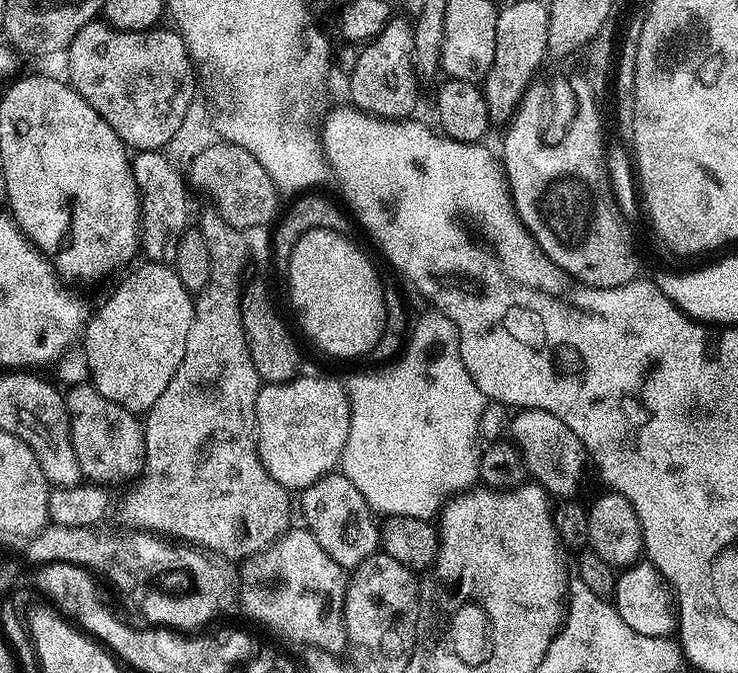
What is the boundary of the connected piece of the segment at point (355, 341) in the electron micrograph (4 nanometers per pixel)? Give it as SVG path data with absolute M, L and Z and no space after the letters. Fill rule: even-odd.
M321 228L310 230L306 236L300 239L300 244L294 246L294 254L290 265L290 273L292 272L292 304L296 307L297 314L300 315L300 324L308 331L309 338L316 340L317 346L324 348L325 354L328 356L360 356L363 352L365 355L366 350L370 350L378 342L382 327L382 279L380 280L379 274L372 269L371 262L364 260L363 254L356 252L354 245L348 244L348 238L347 235L339 232L331 232Z

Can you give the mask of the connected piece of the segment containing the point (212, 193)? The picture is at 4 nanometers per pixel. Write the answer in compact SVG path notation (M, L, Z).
M220 143L203 150L186 168L186 180L194 189L212 199L211 207L235 228L243 230L252 225L269 225L278 214L278 193L270 174L262 170L258 158L237 144Z

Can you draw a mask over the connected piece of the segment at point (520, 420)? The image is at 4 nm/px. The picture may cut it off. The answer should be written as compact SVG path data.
M537 408L517 411L510 420L510 436L523 453L524 465L533 481L539 482L553 497L572 498L577 495L575 492L584 480L584 463L587 465L590 457L578 434L574 434L562 418Z

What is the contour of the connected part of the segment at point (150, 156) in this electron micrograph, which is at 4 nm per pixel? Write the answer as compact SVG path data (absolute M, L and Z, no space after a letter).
M161 151L139 152L132 161L132 173L140 192L141 251L153 263L173 263L178 242L188 228L187 183L181 171Z

